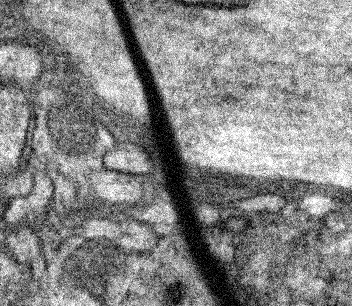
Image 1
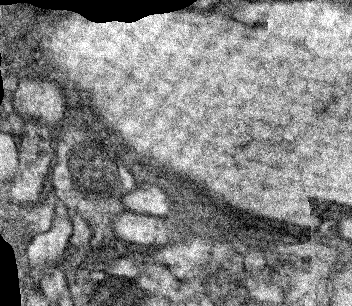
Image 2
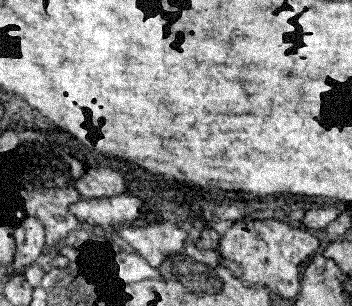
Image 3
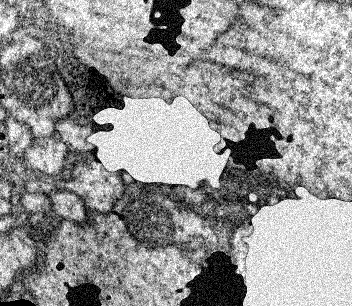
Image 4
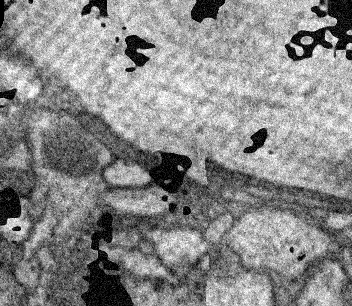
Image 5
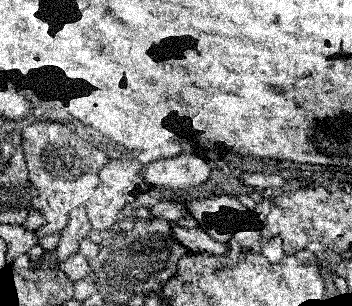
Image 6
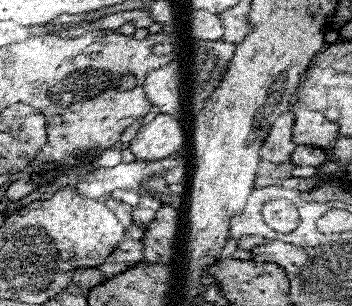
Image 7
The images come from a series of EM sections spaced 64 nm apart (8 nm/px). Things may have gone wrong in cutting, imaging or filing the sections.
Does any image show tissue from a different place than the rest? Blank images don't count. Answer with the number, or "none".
7

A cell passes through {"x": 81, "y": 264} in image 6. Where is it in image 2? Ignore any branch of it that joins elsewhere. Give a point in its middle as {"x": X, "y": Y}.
{"x": 54, "y": 286}

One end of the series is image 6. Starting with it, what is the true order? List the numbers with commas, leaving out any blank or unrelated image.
6, 5, 3, 2, 1, 4

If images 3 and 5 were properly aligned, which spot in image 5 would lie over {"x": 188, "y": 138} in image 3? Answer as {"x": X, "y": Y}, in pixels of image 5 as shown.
{"x": 219, "y": 119}

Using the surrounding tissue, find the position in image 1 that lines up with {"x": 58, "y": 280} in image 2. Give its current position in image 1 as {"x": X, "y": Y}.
{"x": 34, "y": 246}

